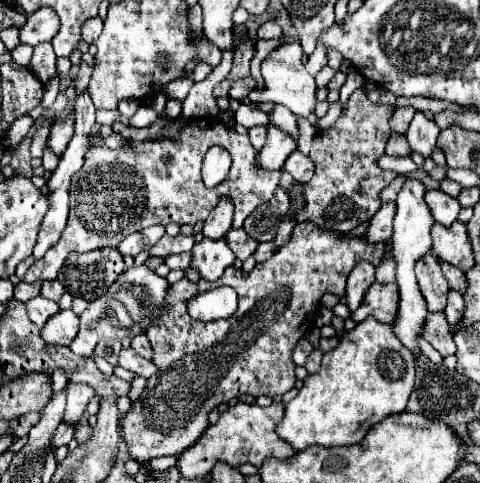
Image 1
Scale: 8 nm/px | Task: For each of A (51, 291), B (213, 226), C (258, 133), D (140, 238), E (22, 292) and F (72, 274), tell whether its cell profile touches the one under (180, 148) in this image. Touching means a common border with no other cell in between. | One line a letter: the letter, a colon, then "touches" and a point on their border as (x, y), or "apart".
A: touches (48, 279)
B: touches (217, 204)
C: touches (251, 143)
D: touches (139, 230)
E: touches (31, 282)
F: touches (83, 251)

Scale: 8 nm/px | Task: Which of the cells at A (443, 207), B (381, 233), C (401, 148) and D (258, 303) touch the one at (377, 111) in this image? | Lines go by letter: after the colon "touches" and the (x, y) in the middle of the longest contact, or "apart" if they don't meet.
A: apart
B: touches (375, 213)
C: touches (386, 142)
D: touches (321, 227)

